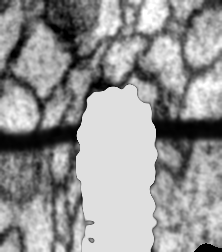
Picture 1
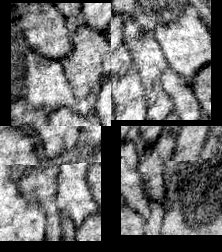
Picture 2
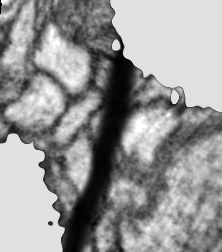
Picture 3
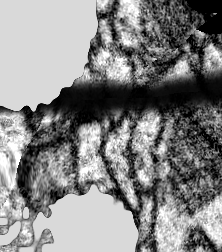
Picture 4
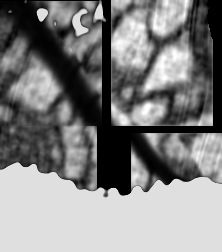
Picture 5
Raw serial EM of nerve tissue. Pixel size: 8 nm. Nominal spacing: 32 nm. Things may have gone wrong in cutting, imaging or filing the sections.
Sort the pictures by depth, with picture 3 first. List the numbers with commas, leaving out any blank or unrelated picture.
3, 2, 4, 1, 5

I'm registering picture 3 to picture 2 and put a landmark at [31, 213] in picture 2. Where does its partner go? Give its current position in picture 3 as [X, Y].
[138, 220]

